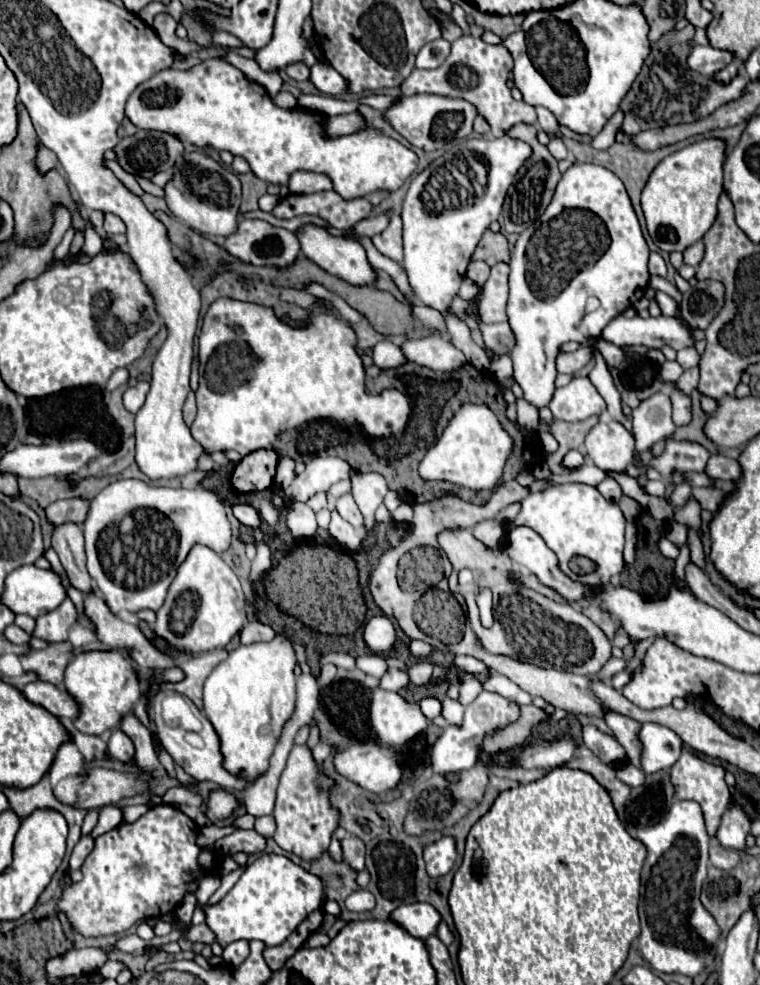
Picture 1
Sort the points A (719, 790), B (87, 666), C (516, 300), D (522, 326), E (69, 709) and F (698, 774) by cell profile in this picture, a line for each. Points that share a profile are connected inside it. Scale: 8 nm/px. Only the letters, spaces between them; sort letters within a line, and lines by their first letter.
A F
B
C D
E

